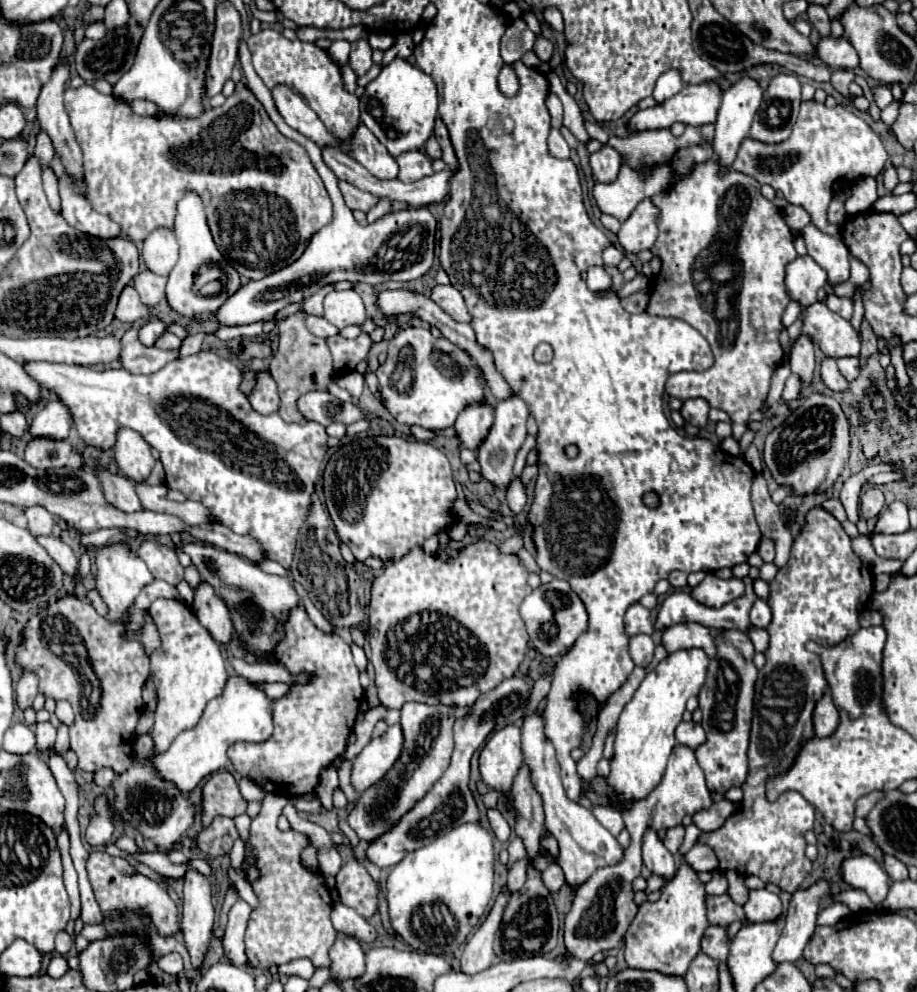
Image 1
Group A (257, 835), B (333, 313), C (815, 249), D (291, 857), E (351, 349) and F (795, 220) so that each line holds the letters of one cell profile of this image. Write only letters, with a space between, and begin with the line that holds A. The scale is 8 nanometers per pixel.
A D
B
C
E
F

